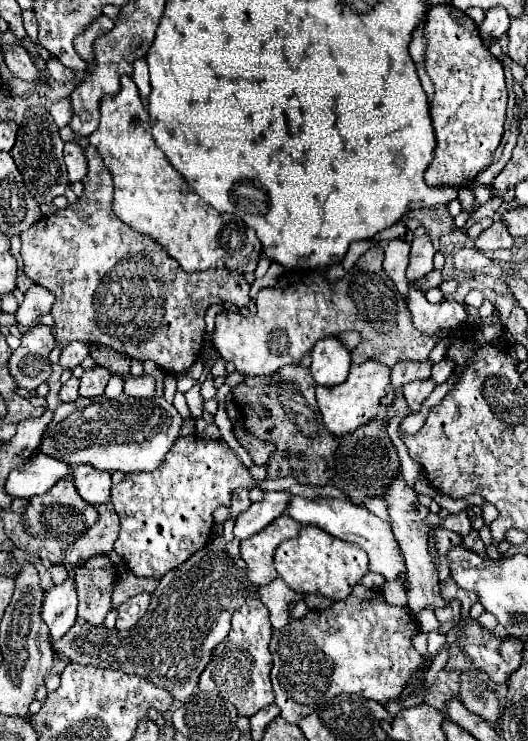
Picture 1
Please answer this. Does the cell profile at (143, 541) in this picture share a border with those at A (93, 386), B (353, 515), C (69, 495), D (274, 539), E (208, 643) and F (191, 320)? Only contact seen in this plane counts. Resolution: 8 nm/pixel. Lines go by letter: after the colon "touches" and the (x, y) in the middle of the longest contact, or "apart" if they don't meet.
A: apart
B: touches (319, 495)
C: apart
D: apart
E: touches (183, 562)
F: apart

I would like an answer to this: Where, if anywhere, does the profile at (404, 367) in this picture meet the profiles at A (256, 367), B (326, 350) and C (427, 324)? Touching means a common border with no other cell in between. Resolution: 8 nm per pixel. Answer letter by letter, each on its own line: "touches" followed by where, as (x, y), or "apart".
A: touches (409, 359)
B: apart
C: apart

